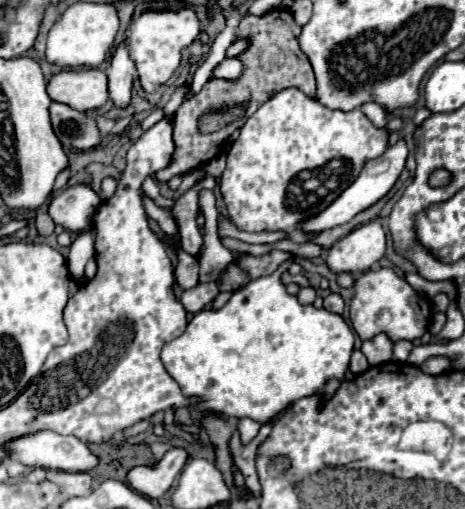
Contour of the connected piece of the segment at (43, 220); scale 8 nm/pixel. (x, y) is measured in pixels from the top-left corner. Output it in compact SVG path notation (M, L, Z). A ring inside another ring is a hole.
M49 197L36 212L36 230L40 236L49 236L54 233L55 223L47 213L48 206L53 197Z

